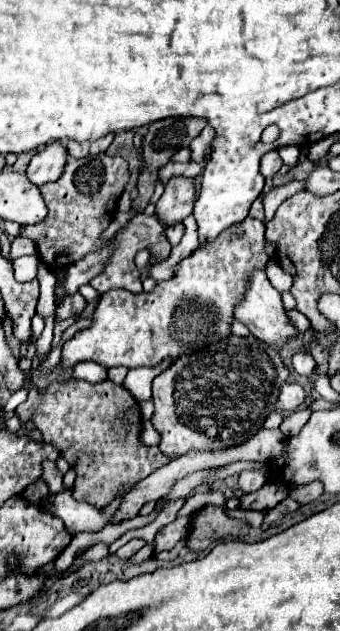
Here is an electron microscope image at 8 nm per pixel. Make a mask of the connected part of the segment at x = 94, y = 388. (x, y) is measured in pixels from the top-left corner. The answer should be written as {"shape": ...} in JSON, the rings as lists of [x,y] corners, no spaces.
{"shape":[[[70,379],[64,383],[50,383],[48,393],[38,393],[34,385],[30,385],[28,399],[18,405],[16,413],[20,415],[20,421],[32,421],[36,429],[42,431],[44,443],[52,443],[56,449],[60,449],[60,455],[70,463],[70,467],[76,471],[76,483],[72,487],[72,495],[78,501],[88,501],[96,507],[106,507],[120,489],[132,487],[140,479],[148,477],[152,471],[168,463],[168,457],[160,453],[158,447],[146,447],[140,443],[140,407],[136,399],[126,391],[122,385],[116,385],[112,381],[102,383],[88,383],[82,379]]]}

